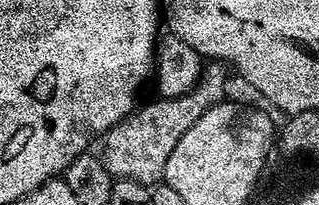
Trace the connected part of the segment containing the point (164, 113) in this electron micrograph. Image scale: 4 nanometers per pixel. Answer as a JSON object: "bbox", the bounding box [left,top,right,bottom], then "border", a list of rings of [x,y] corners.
{"bbox":[101,62,228,186],"border":[[[219,62],[208,65],[207,73],[198,77],[197,86],[186,94],[179,94],[183,96],[167,96],[164,100],[140,103],[123,123],[115,124],[107,131],[101,140],[101,159],[110,176],[120,180],[136,180],[148,186],[163,180],[165,162],[169,162],[169,154],[173,154],[173,146],[181,142],[185,130],[189,130],[189,126],[193,126],[193,122],[197,122],[197,118],[201,118],[205,110],[209,110],[214,104],[224,103],[228,69]]]}

